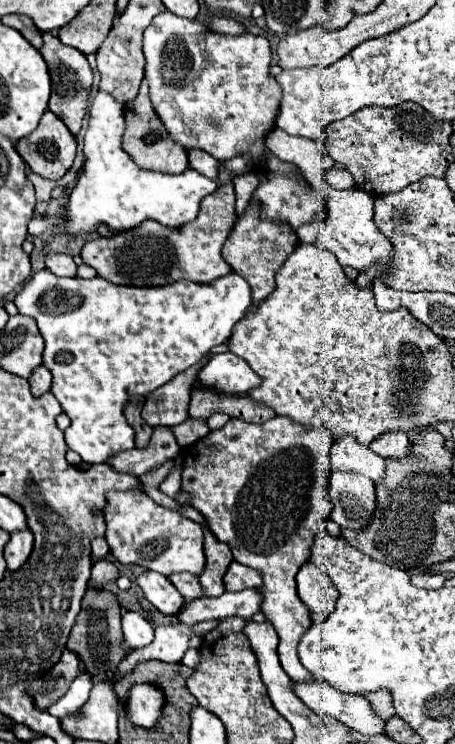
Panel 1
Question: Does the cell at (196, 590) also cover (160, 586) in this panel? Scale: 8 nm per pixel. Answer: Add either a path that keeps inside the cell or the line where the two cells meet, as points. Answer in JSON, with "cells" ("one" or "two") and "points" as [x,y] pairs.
{"cells":"two","points":[[168,576],[170,583],[172,583],[172,585],[174,585],[174,587],[185,597],[186,602]]}

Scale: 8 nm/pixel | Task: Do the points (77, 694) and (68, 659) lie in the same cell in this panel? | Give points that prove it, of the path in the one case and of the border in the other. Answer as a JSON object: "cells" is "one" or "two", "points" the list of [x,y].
{"cells":"two","points":[[49,710],[49,708],[53,704],[56,704],[68,692],[68,689],[70,688],[72,681],[74,681],[74,679],[80,674],[82,667]]}

